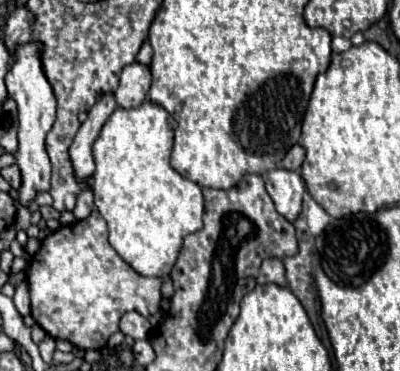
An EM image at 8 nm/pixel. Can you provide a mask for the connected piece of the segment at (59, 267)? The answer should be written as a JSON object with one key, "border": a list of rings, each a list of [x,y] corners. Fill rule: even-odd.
{"border":[[[98,210],[84,220],[50,232],[28,272],[32,318],[52,338],[68,340],[80,350],[102,350],[108,338],[118,332],[118,320],[124,312],[136,310],[146,318],[156,314],[162,298],[160,286],[162,278],[140,276],[116,254]]]}

